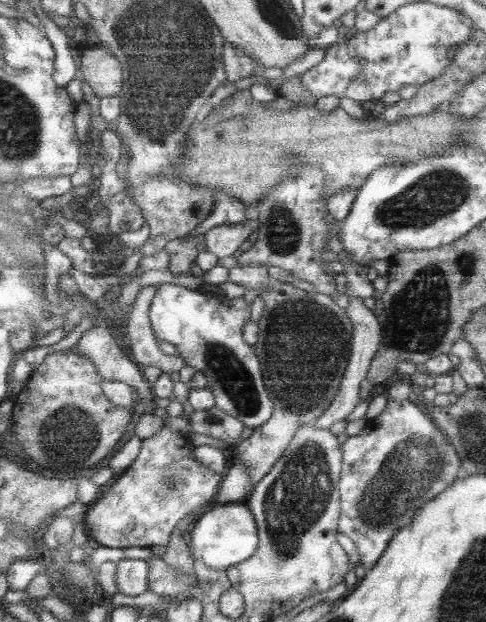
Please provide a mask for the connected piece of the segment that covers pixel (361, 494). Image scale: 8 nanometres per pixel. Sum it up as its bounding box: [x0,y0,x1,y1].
[336,399,461,571]

